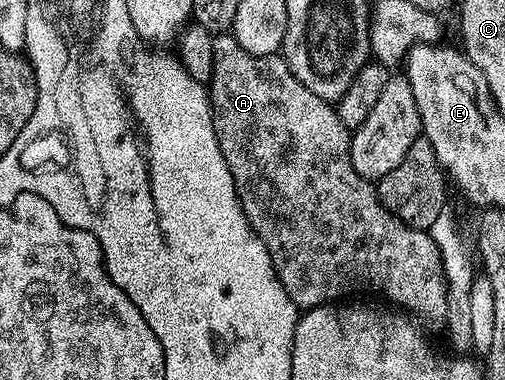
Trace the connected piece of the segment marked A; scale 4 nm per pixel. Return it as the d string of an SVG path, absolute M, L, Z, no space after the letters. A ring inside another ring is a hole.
M231 33L212 36L212 44L214 45L214 73L212 74L212 82L207 84L207 89L208 98L212 100L214 133L218 137L222 157L226 157L226 165L234 177L234 185L238 193L238 201L242 205L242 213L248 224L254 229L256 236L262 241L262 245L266 245L274 269L278 273L278 281L282 281L282 289L286 289L290 301L294 301L297 309L307 309L332 305L345 297L360 297L363 291L372 291L386 295L389 304L395 305L405 312L415 313L417 316L420 314L421 317L419 316L419 318L425 324L443 324L448 317L448 282L442 269L442 257L438 245L427 230L408 227L394 213L387 211L382 205L379 190L374 186L373 180L364 179L356 172L350 157L350 149L352 148L350 128L342 125L335 106L329 100L310 93L310 89L306 89L306 85L302 85L302 81L298 81L298 77L294 77L294 73L288 62L284 60L283 54L255 55L250 53L238 45L238 41Z

